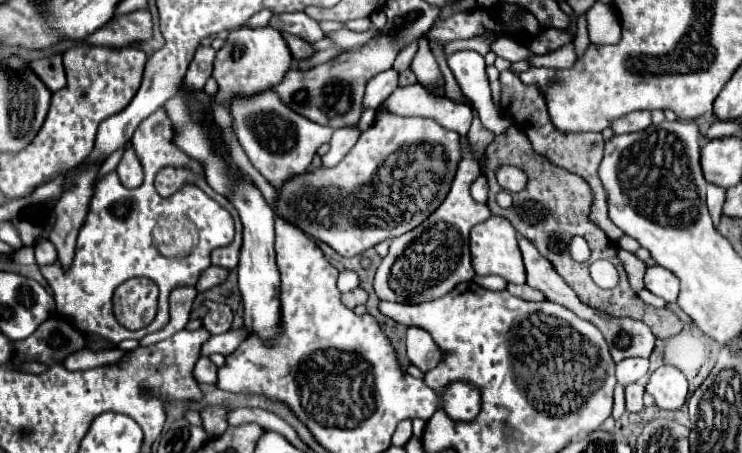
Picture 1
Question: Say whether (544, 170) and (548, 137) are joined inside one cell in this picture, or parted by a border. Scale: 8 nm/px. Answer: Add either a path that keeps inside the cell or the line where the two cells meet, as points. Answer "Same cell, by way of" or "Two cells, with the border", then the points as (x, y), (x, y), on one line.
Two cells, with the border (513, 124), (521, 128), (528, 136), (536, 153), (547, 157), (554, 165), (563, 167), (585, 179), (592, 190), (593, 196)

